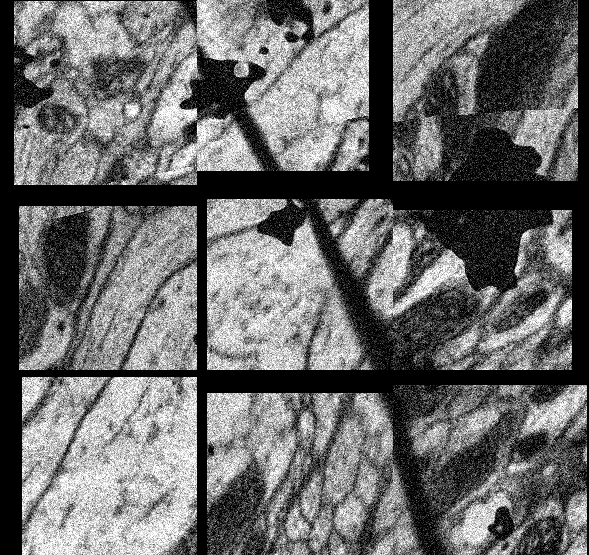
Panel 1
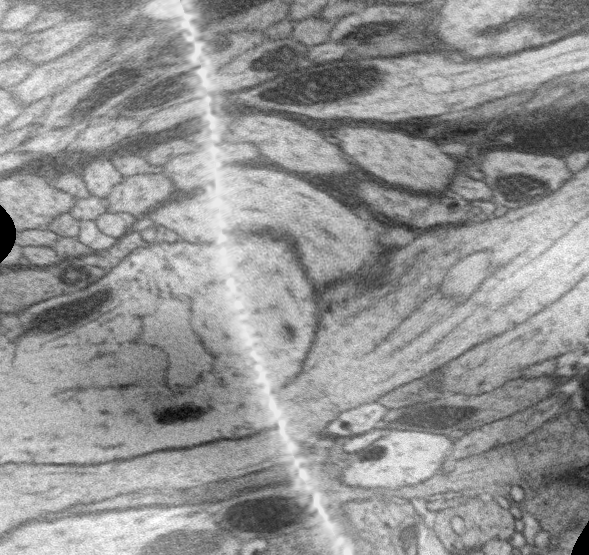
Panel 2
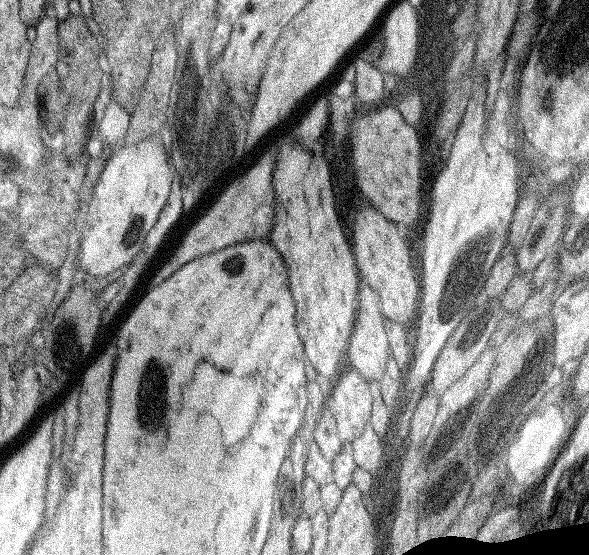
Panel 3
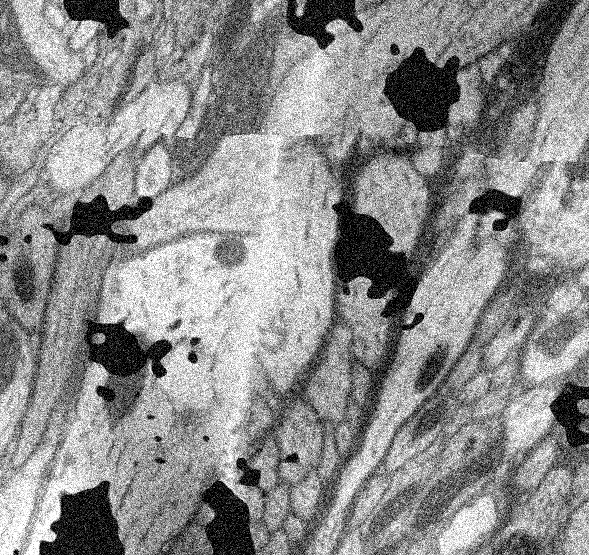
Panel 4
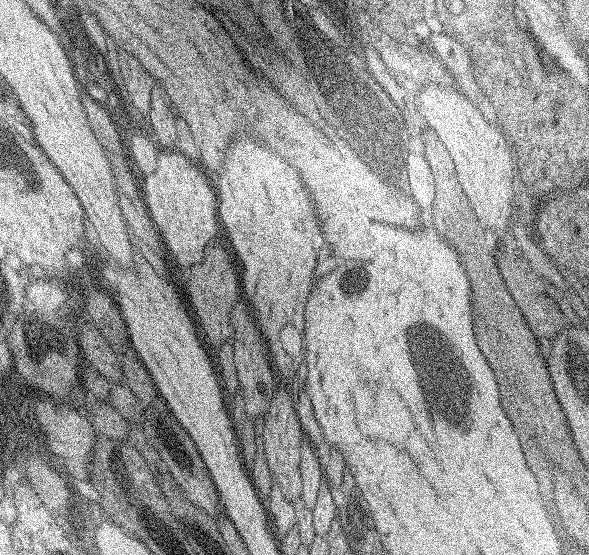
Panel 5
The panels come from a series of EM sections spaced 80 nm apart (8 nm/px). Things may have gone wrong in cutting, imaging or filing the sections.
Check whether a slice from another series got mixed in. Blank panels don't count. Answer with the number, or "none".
none

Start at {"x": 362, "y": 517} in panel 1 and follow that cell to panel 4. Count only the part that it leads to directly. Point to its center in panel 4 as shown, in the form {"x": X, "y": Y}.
{"x": 306, "y": 501}

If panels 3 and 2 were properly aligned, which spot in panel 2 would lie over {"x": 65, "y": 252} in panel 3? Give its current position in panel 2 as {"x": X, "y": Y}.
{"x": 350, "y": 506}

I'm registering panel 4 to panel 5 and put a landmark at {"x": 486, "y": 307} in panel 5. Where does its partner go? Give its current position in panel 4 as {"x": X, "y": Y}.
{"x": 79, "y": 313}

